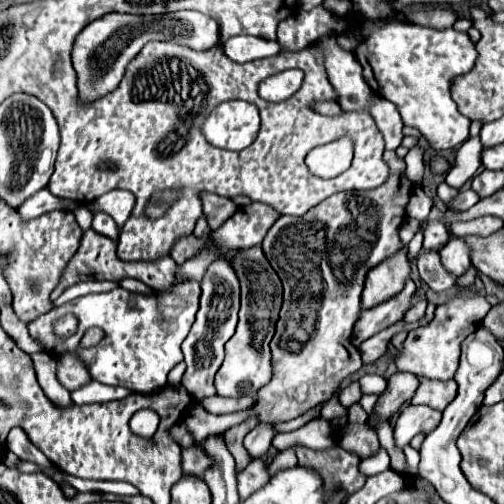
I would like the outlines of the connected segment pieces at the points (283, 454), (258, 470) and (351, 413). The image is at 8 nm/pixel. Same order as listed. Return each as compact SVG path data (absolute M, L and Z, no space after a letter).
M290 447L290 449L286 449L286 451L280 451L280 453L272 459L272 463L268 465L268 473L274 475L274 473L284 471L284 469L290 469L290 467L294 467L294 465L296 465L296 461L294 461L294 449Z
M252 459L252 463L238 473L238 495L240 501L246 501L252 493L262 489L268 483L268 473L266 465L260 459Z
M357 402L357 403L354 403L351 407L348 408L347 419L348 419L348 423L362 424L362 423L367 422L368 415L364 411L364 409L362 409L360 404Z

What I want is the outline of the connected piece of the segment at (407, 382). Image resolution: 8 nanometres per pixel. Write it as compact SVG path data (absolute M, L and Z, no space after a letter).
M398 371L388 379L388 389L384 391L382 397L378 397L376 403L376 415L388 419L394 411L402 407L404 401L412 399L412 393L418 389L418 375Z

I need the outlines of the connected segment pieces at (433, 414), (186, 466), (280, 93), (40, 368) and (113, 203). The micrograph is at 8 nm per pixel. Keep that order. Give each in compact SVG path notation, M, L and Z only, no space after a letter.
M408 405L402 409L396 427L394 427L394 443L398 449L404 449L416 433L430 433L438 427L442 413L432 407Z
M201 444L182 448L182 467L184 474L203 477L204 473L212 467L212 457L204 451Z
M296 69L282 71L282 73L276 73L268 79L264 79L258 87L258 93L262 99L266 99L270 103L280 103L280 101L290 99L300 89L302 79L304 79L302 71L296 71Z
M34 353L30 357L34 361L38 383L44 389L46 397L50 397L50 401L56 405L70 405L70 391L56 377L56 357L50 353Z
M114 189L114 191L108 191L106 195L98 197L96 199L96 205L108 213L118 227L124 227L124 223L128 221L132 209L134 209L134 195L130 191L122 191L122 189Z

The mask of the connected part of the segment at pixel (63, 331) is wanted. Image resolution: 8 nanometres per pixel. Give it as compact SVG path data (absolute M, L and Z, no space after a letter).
M67 315L54 324L54 333L60 337L74 334L78 326L78 320L73 315Z

